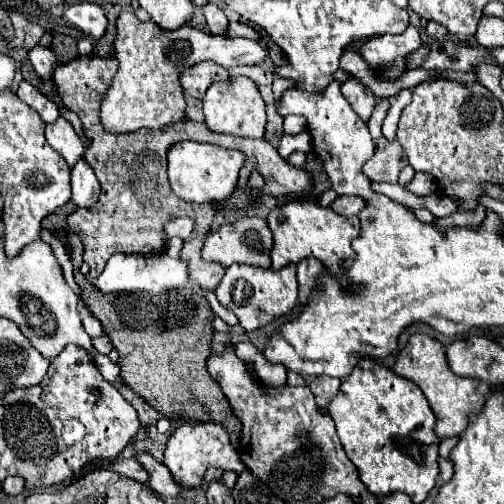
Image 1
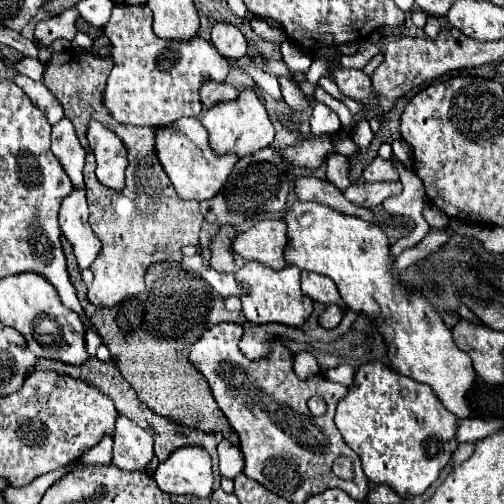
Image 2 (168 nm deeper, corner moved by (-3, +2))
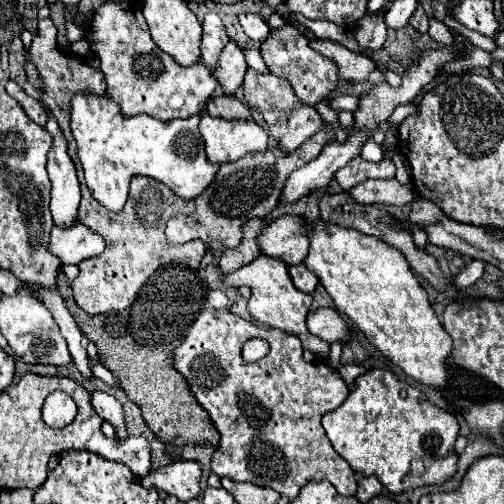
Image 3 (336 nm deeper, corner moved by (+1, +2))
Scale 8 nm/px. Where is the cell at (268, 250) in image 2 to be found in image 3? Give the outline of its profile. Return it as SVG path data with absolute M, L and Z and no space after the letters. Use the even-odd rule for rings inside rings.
M279 216L261 232L261 250L287 264L299 264L309 254L309 232L303 216Z

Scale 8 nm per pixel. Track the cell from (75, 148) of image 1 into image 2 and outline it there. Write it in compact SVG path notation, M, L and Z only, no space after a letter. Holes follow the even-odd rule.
M63 118L53 126L51 134L51 152L57 156L67 176L71 178L75 188L83 188L83 166L85 166L85 150L79 144L75 128L69 118Z

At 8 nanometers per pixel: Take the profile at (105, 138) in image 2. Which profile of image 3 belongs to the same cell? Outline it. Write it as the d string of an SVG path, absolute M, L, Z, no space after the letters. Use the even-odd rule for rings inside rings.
M77 92L71 98L71 132L77 142L77 156L81 160L87 186L93 198L111 212L123 210L133 176L155 178L167 184L177 196L193 200L211 184L219 170L219 166L205 160L199 116L169 122L153 120L149 116L125 116L121 106L109 94L97 96Z

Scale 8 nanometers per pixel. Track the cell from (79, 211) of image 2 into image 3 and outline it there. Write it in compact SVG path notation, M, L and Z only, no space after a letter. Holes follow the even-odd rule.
M79 222L73 224L73 228L53 226L51 230L49 252L57 256L63 264L79 264L89 256L101 254L103 248L103 238Z

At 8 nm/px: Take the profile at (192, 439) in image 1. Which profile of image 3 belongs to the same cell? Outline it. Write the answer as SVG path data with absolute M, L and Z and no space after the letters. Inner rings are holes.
M177 460L173 464L161 466L153 474L147 474L141 484L145 488L157 488L167 494L177 496L179 500L187 502L191 498L197 498L201 488L199 488L199 478L201 478L201 466L187 462L187 460Z

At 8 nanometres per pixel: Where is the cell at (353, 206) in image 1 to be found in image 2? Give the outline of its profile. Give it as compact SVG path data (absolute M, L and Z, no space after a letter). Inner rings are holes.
M359 182L359 184L351 184L343 192L343 196L357 206L373 208L379 206L385 198L401 194L401 190L403 190L401 182Z

